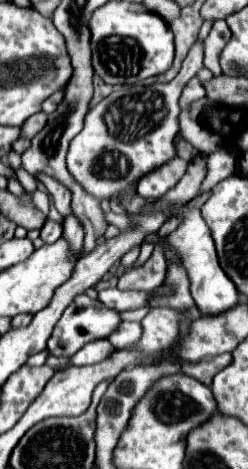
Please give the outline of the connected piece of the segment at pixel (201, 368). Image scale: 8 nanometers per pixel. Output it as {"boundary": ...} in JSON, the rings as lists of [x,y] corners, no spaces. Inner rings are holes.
{"boundary":[[[224,353],[224,355],[218,355],[214,359],[208,359],[208,361],[198,361],[198,363],[190,363],[190,365],[182,365],[182,371],[192,375],[194,379],[198,379],[204,385],[210,385],[212,377],[220,369],[224,369],[224,365],[228,365],[228,357],[230,357],[230,353]]]}

